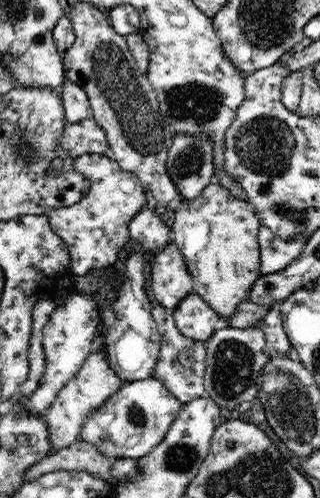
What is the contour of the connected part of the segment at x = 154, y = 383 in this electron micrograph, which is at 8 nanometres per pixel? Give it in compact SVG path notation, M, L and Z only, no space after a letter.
M154 376L124 382L100 408L88 415L82 425L80 439L92 444L102 455L113 460L143 458L164 439L183 407L184 405L172 396L172 392Z

